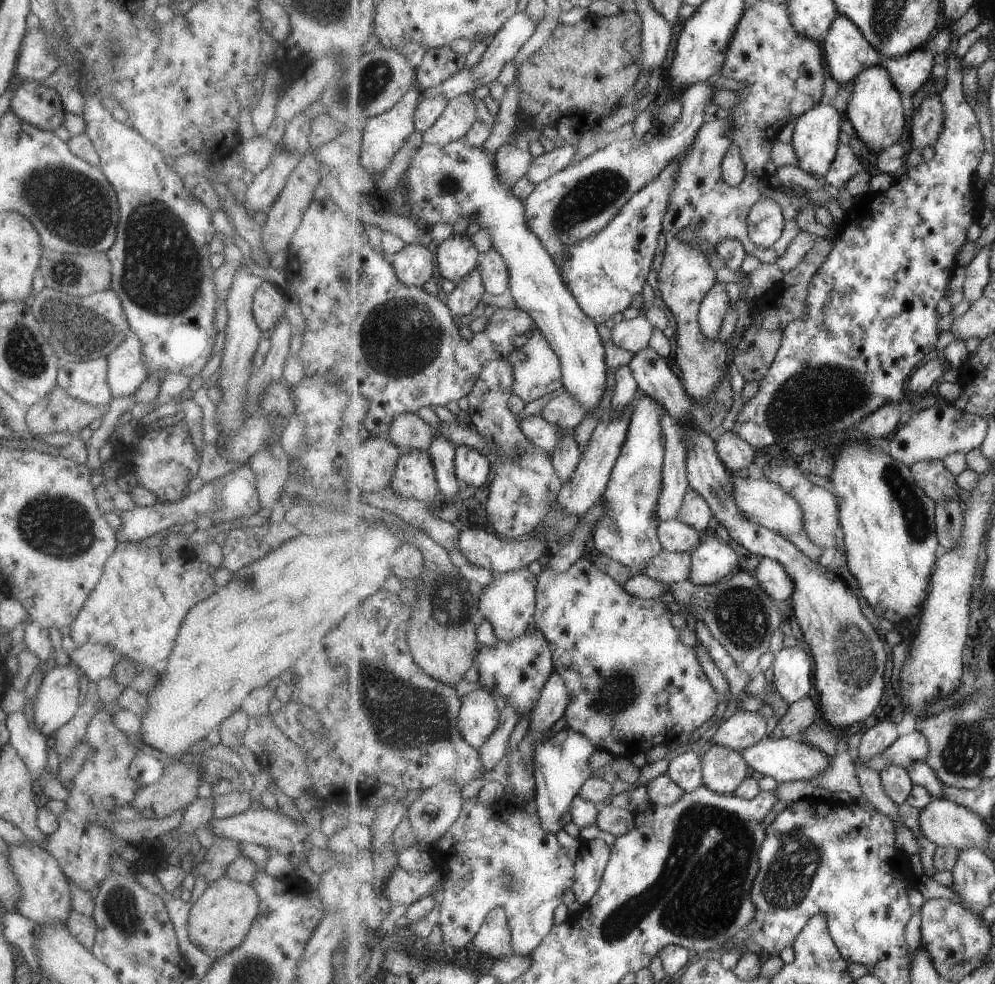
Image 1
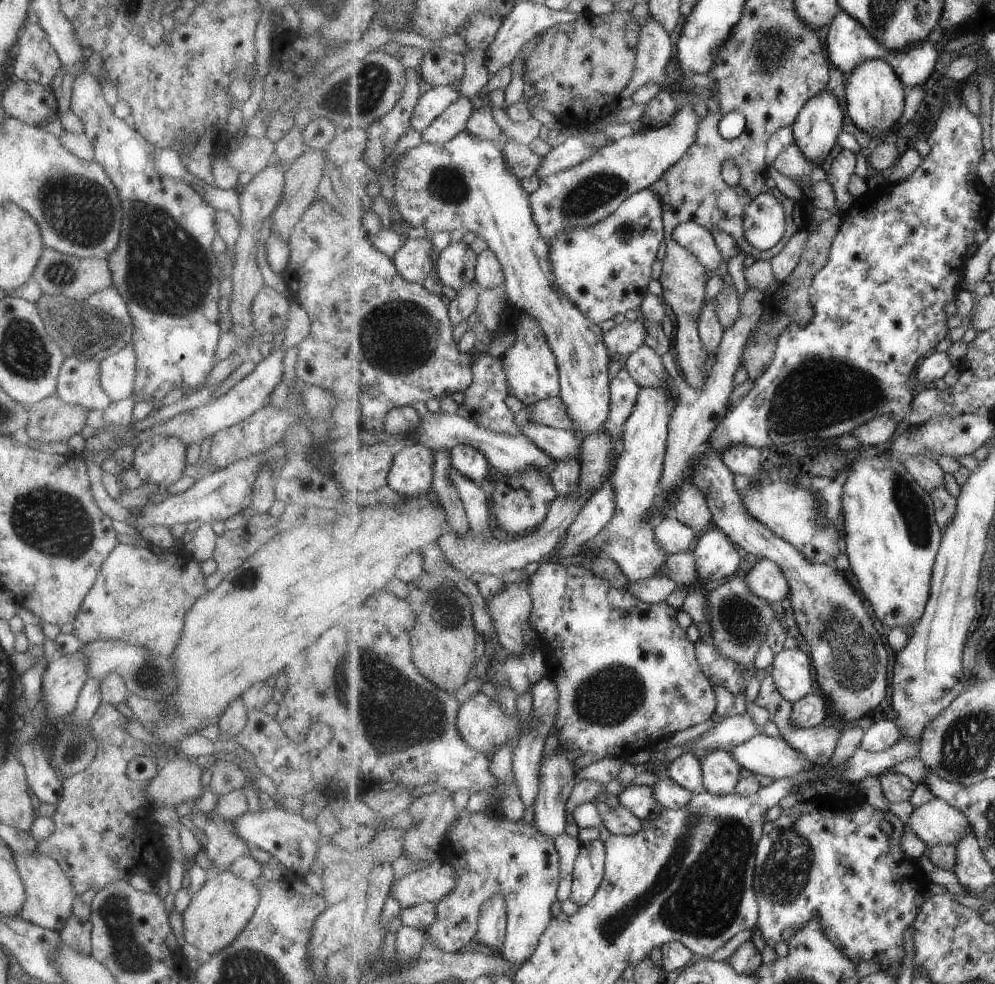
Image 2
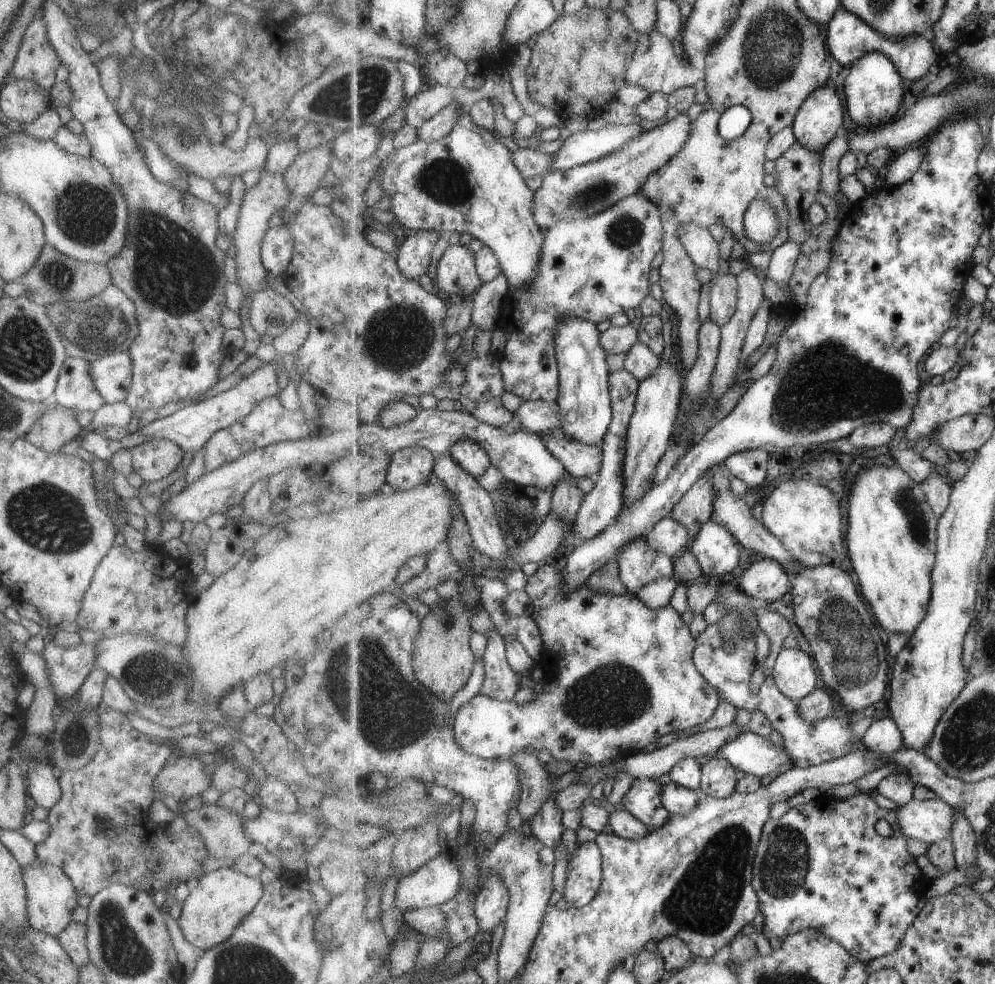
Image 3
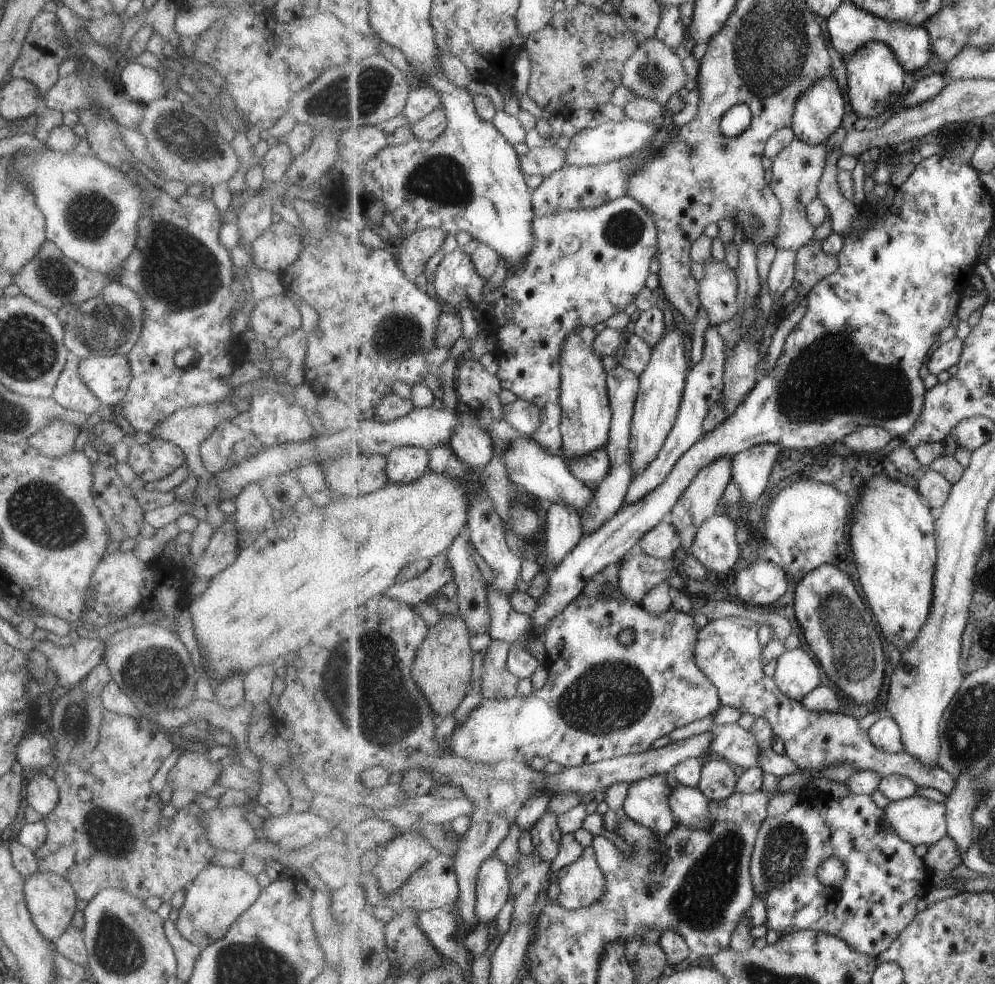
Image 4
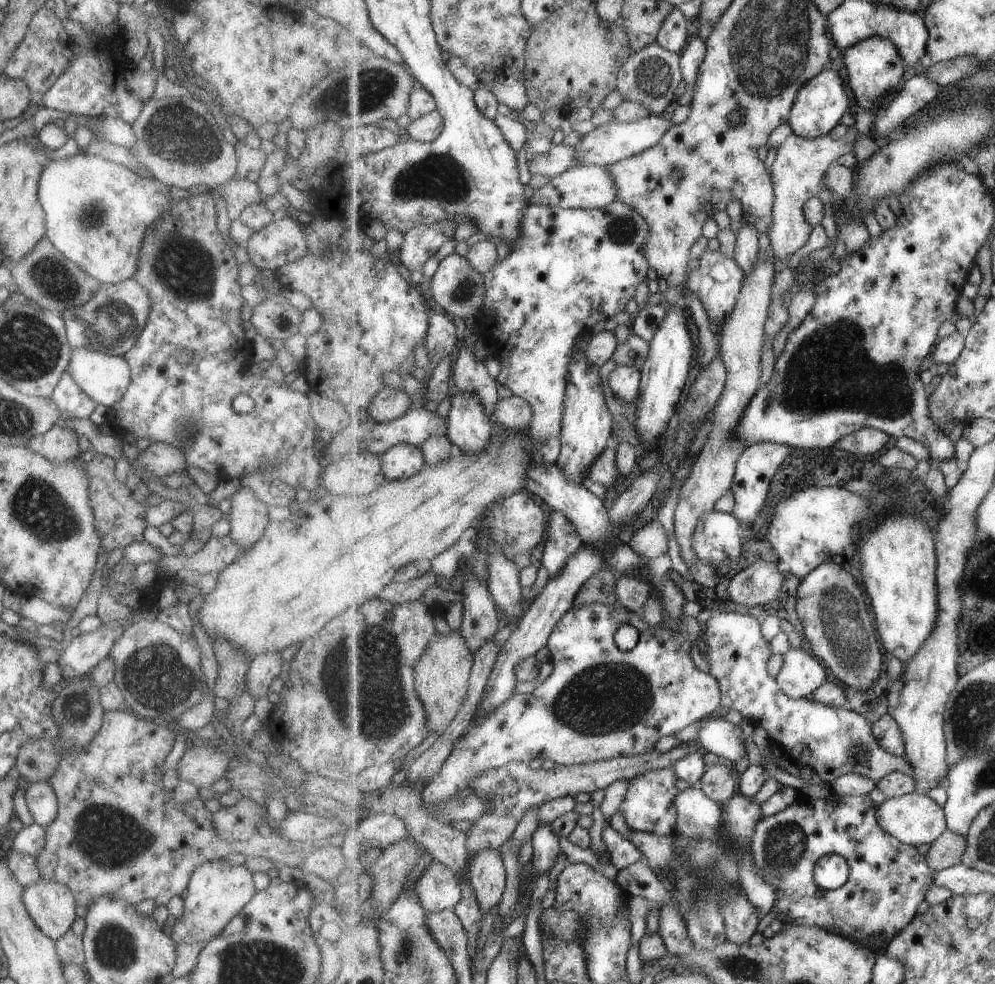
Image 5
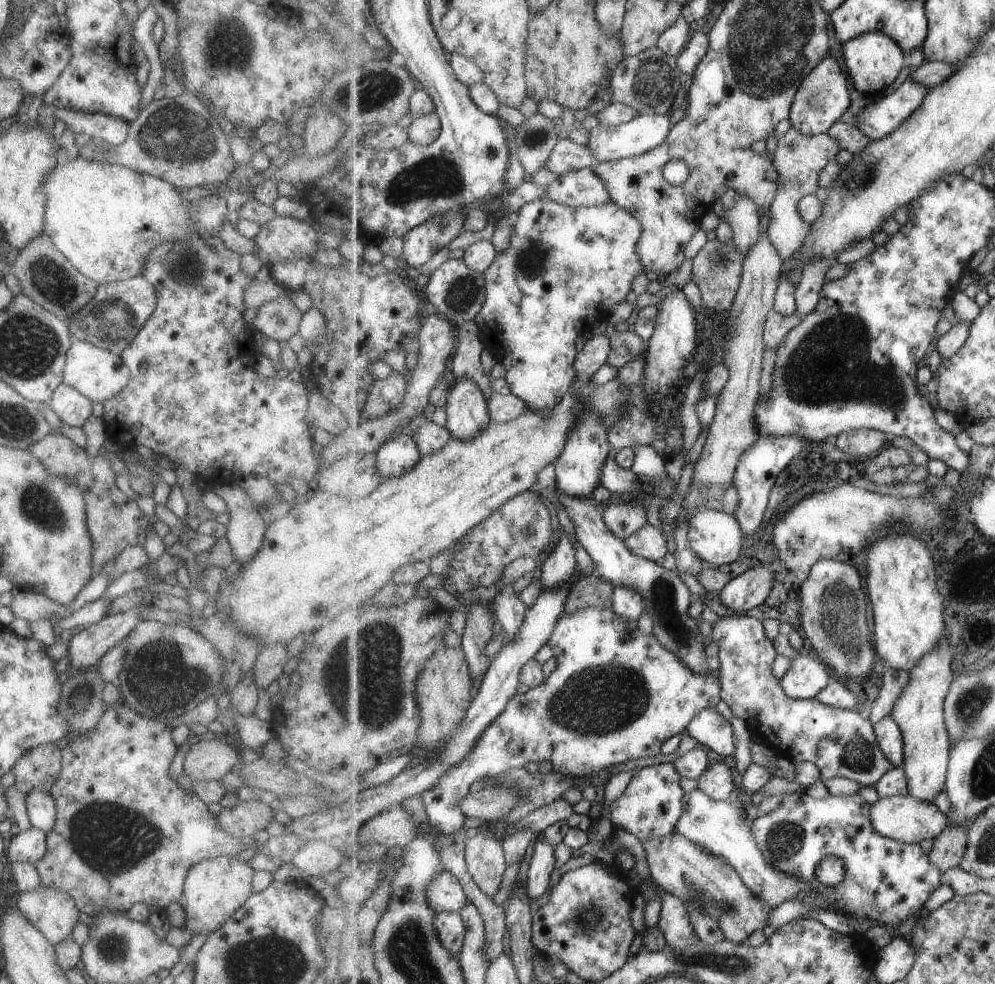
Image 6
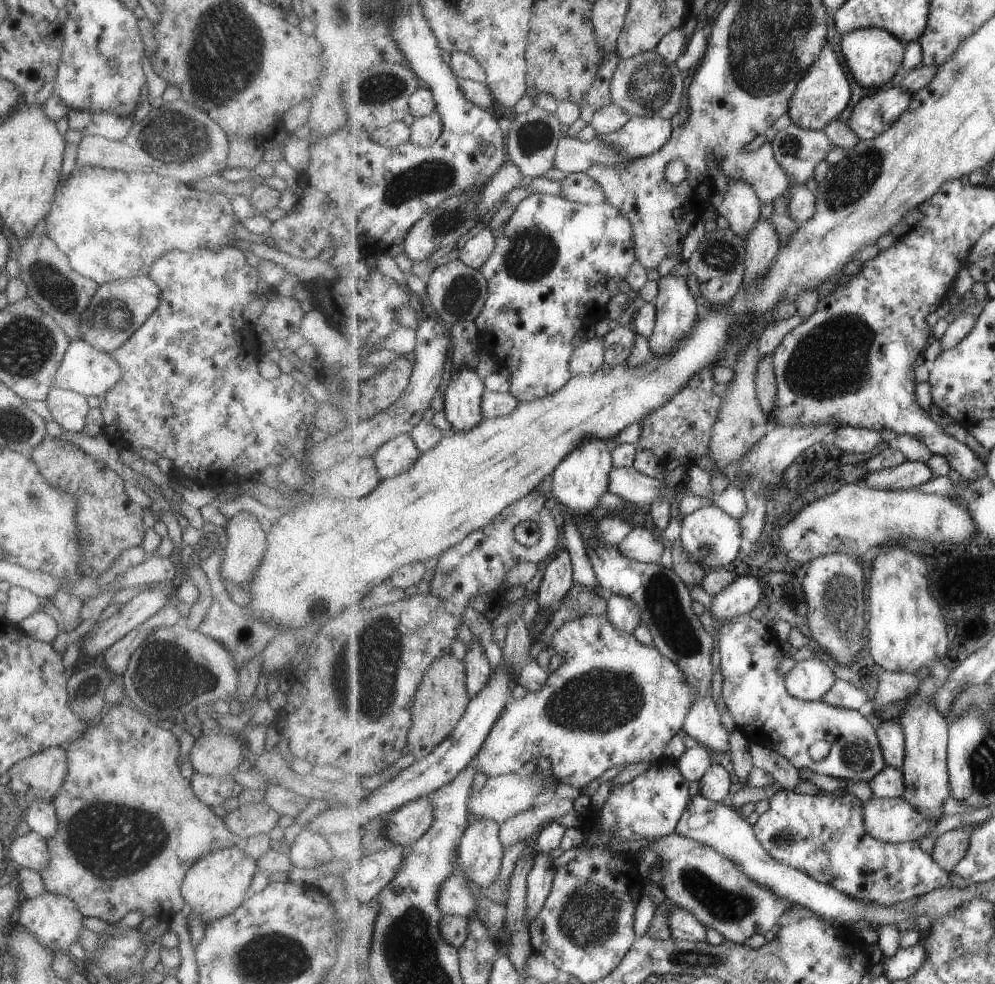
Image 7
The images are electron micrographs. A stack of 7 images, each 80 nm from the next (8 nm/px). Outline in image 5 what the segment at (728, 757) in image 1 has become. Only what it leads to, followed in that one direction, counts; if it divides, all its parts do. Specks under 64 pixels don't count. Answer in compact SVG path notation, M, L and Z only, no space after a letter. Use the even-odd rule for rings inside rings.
M716 764L707 769L696 786L720 804L728 801L738 792L737 778L733 776L731 767L725 764Z

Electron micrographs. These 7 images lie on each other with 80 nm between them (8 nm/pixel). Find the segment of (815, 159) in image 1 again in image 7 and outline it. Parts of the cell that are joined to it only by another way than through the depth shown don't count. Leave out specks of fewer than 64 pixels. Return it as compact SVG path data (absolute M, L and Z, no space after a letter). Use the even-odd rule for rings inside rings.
M827 43L817 62L811 65L808 73L797 87L790 102L789 115L793 119L793 123L801 128L823 131L827 124L833 119L837 119L837 116L849 106L851 92L853 90L851 90L849 76L841 64L837 52L833 52L833 45Z

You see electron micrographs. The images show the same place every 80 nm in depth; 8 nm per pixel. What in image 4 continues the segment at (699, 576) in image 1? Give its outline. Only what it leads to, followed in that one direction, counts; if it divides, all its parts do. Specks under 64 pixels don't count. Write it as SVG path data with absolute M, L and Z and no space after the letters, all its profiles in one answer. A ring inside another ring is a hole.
M715 513L700 528L689 548L689 554L695 555L716 579L720 579L741 558L741 547L744 544L739 530L735 519Z

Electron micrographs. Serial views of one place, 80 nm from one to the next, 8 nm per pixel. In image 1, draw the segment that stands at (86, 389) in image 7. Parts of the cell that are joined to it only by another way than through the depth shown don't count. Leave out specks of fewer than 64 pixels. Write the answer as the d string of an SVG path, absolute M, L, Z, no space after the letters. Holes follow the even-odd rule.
M131 330L106 359L108 362L106 384L112 398L132 396L148 377L146 364L142 361L141 343Z

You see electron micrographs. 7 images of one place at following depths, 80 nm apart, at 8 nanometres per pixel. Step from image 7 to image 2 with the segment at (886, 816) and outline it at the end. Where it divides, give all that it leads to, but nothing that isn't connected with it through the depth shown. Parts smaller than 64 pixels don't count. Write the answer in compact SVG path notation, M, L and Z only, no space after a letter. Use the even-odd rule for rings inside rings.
M939 797L914 808L907 822L910 830L930 848L935 845L956 845L973 832L970 818Z

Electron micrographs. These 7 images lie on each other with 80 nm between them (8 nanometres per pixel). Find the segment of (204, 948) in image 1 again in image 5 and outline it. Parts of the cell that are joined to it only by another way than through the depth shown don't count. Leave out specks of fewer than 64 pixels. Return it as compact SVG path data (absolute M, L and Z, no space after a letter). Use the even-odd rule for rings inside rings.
M223 860L205 861L193 869L183 892L182 913L171 927L169 937L175 944L205 944L217 936L225 925L255 894L252 872L243 865L230 866Z

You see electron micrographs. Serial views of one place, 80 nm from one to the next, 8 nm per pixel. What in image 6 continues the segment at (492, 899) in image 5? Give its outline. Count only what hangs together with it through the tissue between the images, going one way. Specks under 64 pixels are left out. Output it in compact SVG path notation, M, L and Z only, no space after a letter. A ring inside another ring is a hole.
M482 822L467 839L466 859L469 872L480 889L490 897L501 888L507 870L503 843L494 837L493 824Z

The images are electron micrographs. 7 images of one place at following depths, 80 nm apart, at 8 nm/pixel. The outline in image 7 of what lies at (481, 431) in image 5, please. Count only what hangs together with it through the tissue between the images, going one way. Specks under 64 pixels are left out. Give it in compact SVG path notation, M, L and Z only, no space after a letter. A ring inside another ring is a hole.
M473 366L457 369L444 392L443 410L453 430L470 431L483 422L482 398L485 391L486 384Z

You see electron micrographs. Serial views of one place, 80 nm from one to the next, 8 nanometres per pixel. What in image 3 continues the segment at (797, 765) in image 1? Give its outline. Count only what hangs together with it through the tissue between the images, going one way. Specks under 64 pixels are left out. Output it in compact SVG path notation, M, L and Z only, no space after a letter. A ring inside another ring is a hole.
M749 730L727 742L719 750L718 756L727 759L742 774L753 773L760 777L768 774L771 778L777 778L795 767L783 744L781 747L775 746L769 737L759 736Z

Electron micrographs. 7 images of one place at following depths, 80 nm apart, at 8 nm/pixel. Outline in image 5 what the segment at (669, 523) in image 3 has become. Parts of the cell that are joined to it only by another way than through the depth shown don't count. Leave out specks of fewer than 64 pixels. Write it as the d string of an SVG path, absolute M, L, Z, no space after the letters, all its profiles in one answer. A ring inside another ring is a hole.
M651 521L647 526L639 529L628 542L630 546L647 560L657 558L669 552L669 536L661 522Z

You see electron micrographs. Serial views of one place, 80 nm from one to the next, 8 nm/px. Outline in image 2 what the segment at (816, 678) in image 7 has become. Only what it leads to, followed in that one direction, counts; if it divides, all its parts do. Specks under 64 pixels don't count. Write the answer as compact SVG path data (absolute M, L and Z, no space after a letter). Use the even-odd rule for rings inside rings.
M798 647L783 649L774 656L771 676L786 699L797 702L813 692L813 659Z

